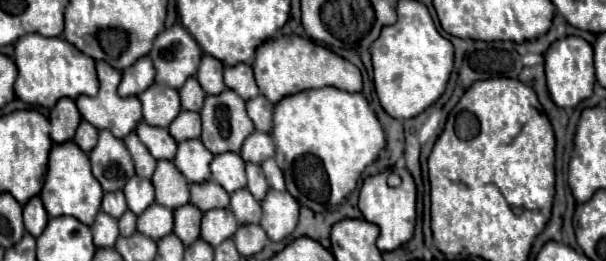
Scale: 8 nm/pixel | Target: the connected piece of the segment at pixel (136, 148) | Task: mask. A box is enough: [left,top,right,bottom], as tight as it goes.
[124,132,156,178]

